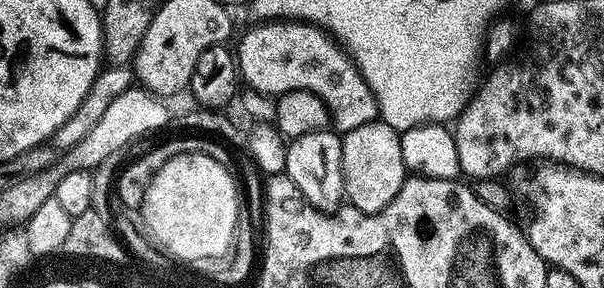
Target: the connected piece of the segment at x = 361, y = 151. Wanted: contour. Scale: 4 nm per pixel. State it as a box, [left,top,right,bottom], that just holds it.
[342,121,406,215]

